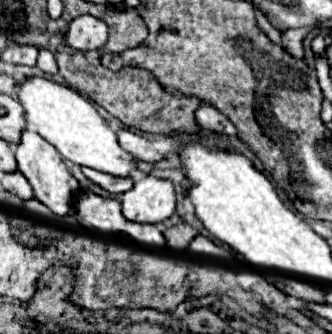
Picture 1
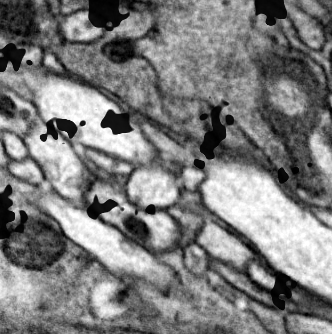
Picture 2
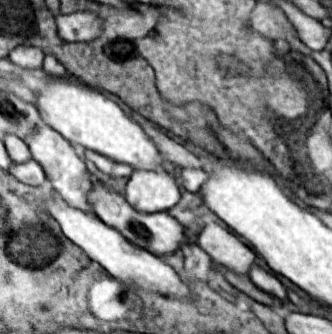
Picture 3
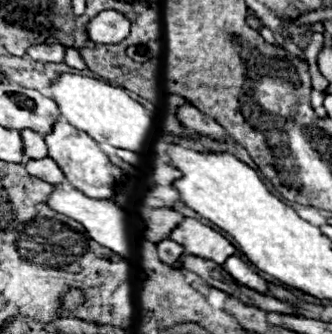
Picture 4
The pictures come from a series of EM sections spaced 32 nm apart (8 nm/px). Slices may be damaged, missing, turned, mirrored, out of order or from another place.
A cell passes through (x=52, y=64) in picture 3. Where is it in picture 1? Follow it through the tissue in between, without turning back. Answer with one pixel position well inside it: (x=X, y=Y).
(x=47, y=58)

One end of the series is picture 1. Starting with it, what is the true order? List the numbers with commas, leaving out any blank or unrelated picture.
1, 4, 2, 3

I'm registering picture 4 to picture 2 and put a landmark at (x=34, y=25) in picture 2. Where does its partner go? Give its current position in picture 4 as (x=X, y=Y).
(x=56, y=26)

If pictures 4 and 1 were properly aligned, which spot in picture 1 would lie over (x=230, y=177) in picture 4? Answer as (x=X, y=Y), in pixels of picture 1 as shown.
(x=243, y=188)

